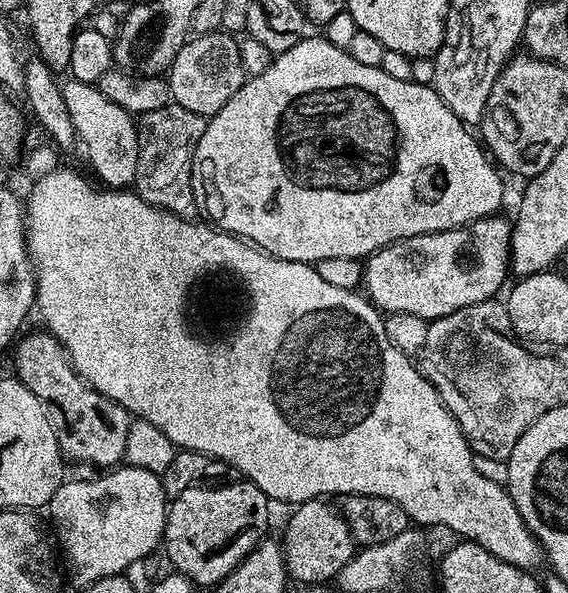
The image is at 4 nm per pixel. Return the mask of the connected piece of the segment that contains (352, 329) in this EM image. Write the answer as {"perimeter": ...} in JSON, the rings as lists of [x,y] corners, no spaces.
{"perimeter":[[[60,166],[55,171],[38,177],[34,183],[31,193],[25,196],[25,235],[27,238],[27,255],[31,257],[31,267],[35,269],[35,308],[37,309],[37,316],[39,312],[40,318],[47,323],[44,324],[46,331],[59,339],[61,346],[67,352],[67,357],[71,360],[71,364],[87,385],[91,388],[96,388],[102,396],[108,396],[113,402],[120,404],[125,411],[131,413],[132,417],[139,419],[140,416],[146,423],[145,425],[161,430],[161,433],[165,434],[166,438],[169,438],[176,449],[189,452],[204,452],[205,455],[214,458],[216,461],[224,460],[229,467],[236,468],[243,475],[240,477],[244,481],[257,485],[267,496],[268,501],[275,502],[275,500],[280,500],[283,504],[298,506],[306,502],[306,500],[335,498],[331,496],[336,496],[336,498],[345,496],[389,498],[389,502],[397,502],[397,506],[401,506],[405,510],[408,521],[414,522],[416,525],[440,524],[443,528],[452,528],[459,535],[456,537],[463,540],[472,540],[475,544],[485,546],[485,550],[489,550],[489,554],[501,558],[501,562],[509,562],[518,568],[539,570],[535,568],[544,567],[543,545],[531,533],[529,526],[525,526],[523,516],[517,510],[511,495],[507,493],[506,487],[500,481],[498,484],[497,481],[490,480],[487,476],[482,476],[475,469],[476,457],[472,453],[471,446],[468,444],[461,426],[456,422],[450,408],[447,407],[444,397],[431,385],[431,381],[423,375],[416,365],[415,368],[411,365],[413,363],[412,357],[406,356],[404,352],[397,350],[397,346],[393,346],[389,342],[389,334],[385,334],[385,326],[383,325],[384,317],[381,315],[380,309],[376,308],[366,295],[360,294],[358,291],[341,290],[338,286],[329,286],[329,282],[325,282],[325,278],[321,278],[321,274],[317,274],[314,266],[271,256],[264,252],[263,249],[256,248],[254,244],[240,237],[232,236],[230,232],[223,232],[210,223],[194,224],[196,222],[194,219],[174,216],[171,212],[166,212],[149,202],[145,202],[140,198],[139,193],[134,190],[116,190],[106,186],[99,186],[99,189],[95,189],[81,173],[74,172],[73,169],[66,168],[66,166]]]}

